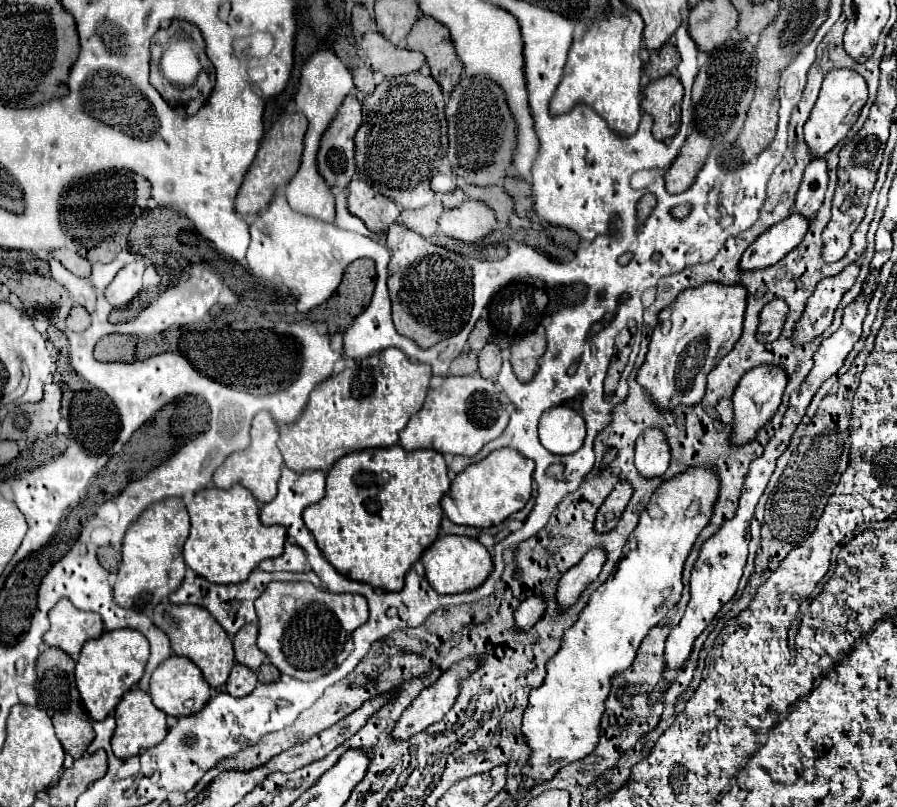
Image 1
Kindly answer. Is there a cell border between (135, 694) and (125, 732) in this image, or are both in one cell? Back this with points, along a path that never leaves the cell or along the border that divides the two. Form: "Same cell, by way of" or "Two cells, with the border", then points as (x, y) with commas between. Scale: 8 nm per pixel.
Same cell, by way of (133, 715)

